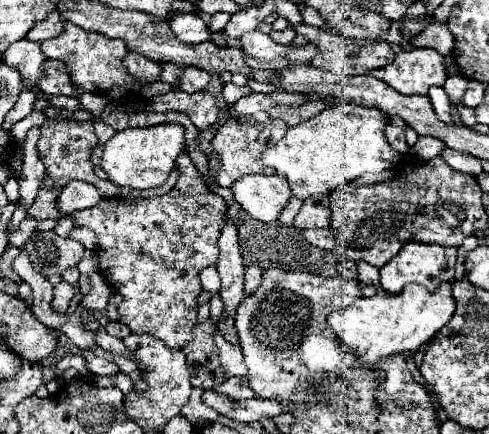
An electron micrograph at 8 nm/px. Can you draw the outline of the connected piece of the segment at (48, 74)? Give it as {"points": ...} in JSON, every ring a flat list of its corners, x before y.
{"points":[[47,59,45,63,45,77,39,83,39,89,49,95,67,95,67,97,81,97,85,91,73,85,71,73,67,73,67,65,55,59]]}

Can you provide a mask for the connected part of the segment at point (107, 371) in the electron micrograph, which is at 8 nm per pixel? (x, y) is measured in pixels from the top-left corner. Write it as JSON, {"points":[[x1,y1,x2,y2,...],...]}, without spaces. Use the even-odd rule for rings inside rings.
{"points":[[99,355,99,357,91,357,87,367,95,373,95,375,117,375,121,373,119,367,113,363,113,359,105,357,105,355]]}

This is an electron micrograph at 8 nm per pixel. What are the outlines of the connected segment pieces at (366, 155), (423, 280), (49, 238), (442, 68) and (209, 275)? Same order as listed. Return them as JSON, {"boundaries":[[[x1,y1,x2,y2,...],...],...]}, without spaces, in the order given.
{"boundaries":[[[351,103,327,107,319,115,289,127,289,133,263,153,263,163,289,181,291,193,297,199,307,199,317,193,331,193,337,187,353,183,365,173,377,175,397,165,399,153,395,153,385,141,385,123,387,113,379,109]],[[407,243,403,249,387,261,387,265,381,267,381,285,391,295,401,293,401,289,409,283,417,283,427,287,429,291,435,291,439,285,449,283,455,277,455,261,457,261,457,249,447,249,441,245,425,245,425,243]],[[35,231,25,245,33,267,49,277,77,267,83,257,83,245,71,237,63,239,55,231]],[[413,49,397,53,391,65,371,71,371,75,403,95,427,95,429,87,445,83,447,65,435,49]],[[213,265,201,271,201,287,203,287,203,291,207,291,207,293,211,293,211,295,215,295,215,293,219,291,221,281,219,281,217,269,215,269]]]}

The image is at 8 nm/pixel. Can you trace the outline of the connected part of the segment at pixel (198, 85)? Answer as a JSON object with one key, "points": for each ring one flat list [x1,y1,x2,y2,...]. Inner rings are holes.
{"points":[[185,67,183,69,183,75,181,75,181,85,179,89,187,91,187,93,199,93,199,91,205,91,207,85,209,85,209,79,211,75,203,69,197,69,197,67]]}

